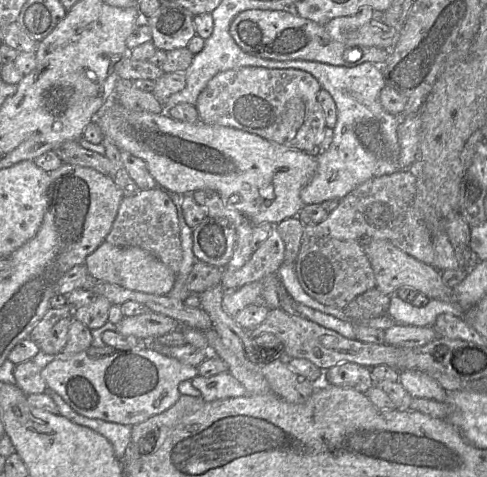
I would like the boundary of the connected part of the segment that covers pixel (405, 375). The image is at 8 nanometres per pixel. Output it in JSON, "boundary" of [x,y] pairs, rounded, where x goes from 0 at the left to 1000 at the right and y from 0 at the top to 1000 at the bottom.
{"boundary":[[[860,776],[821,778],[819,803],[848,834],[912,843],[918,822],[879,782]]]}

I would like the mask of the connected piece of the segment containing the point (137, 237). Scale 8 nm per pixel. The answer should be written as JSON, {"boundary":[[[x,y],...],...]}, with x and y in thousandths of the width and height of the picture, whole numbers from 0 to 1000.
{"boundary":[[[322,390],[316,396],[290,398],[279,409],[255,413],[216,507],[242,518],[285,518],[304,526],[363,577],[370,568],[374,520],[363,434],[351,409]]]}

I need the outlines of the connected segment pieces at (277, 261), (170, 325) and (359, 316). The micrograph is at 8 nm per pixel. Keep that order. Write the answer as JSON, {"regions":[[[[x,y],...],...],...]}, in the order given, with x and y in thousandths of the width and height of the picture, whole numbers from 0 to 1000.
{"regions":[[[[563,476],[544,507],[517,530],[513,543],[495,562],[458,564],[454,600],[462,610],[483,608],[567,574],[583,549],[583,532],[585,509]]],[[[316,654],[253,665],[236,683],[238,696],[253,704],[275,704],[296,713],[316,713],[376,688],[363,671]]],[[[764,604],[729,623],[706,648],[723,677],[776,667],[795,660],[803,618]]]]}

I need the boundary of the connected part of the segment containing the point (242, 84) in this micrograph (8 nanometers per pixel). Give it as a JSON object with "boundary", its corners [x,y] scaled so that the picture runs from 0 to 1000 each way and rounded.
{"boundary":[[[505,138],[439,159],[409,197],[400,224],[417,258],[491,270],[630,319],[659,298],[669,270],[651,214],[659,187],[651,166],[620,147]]]}

